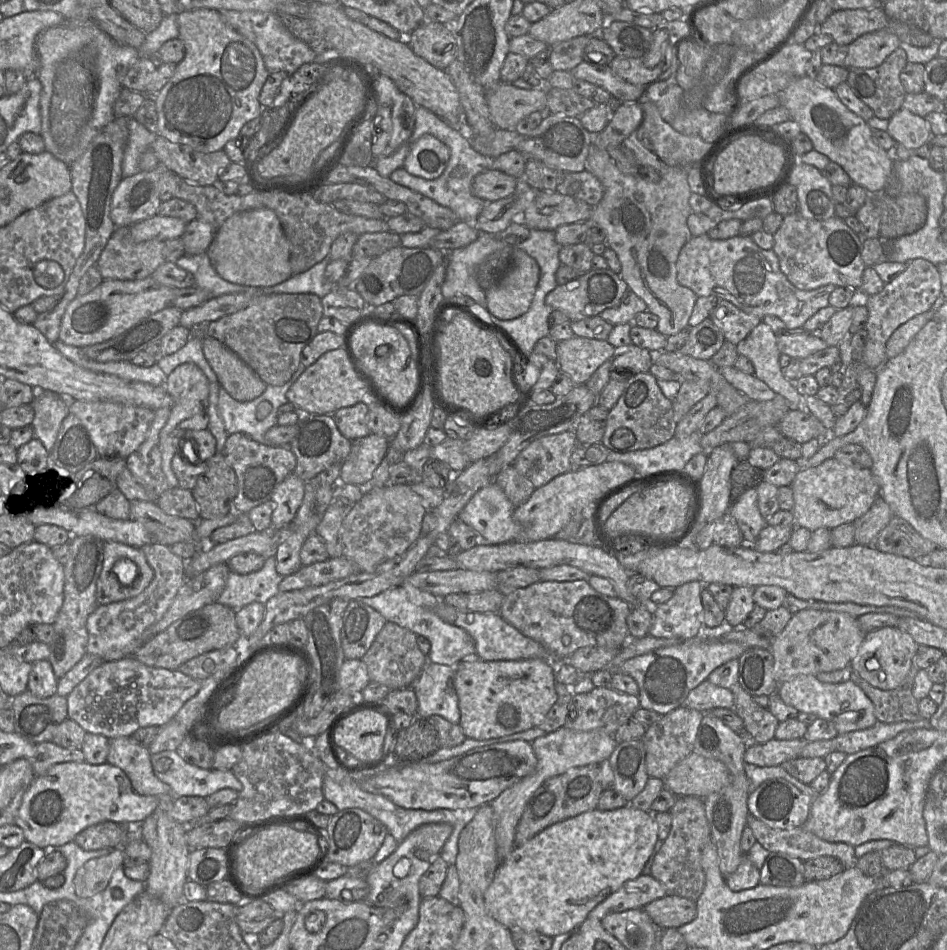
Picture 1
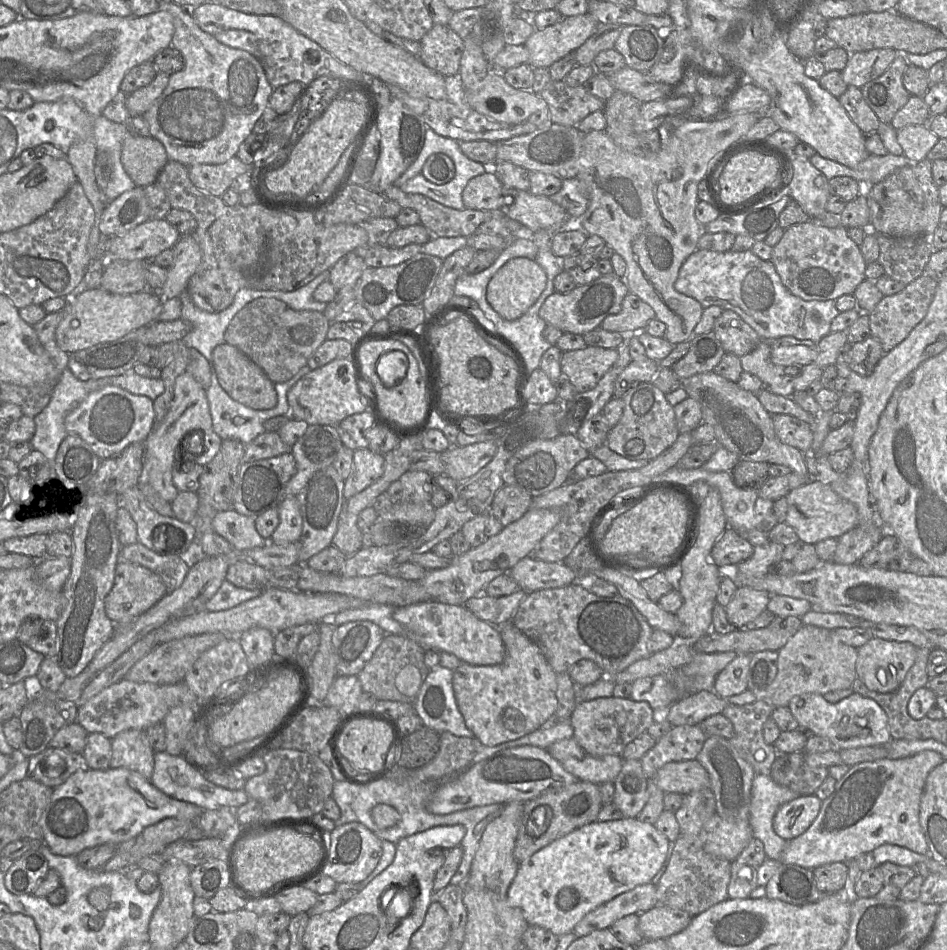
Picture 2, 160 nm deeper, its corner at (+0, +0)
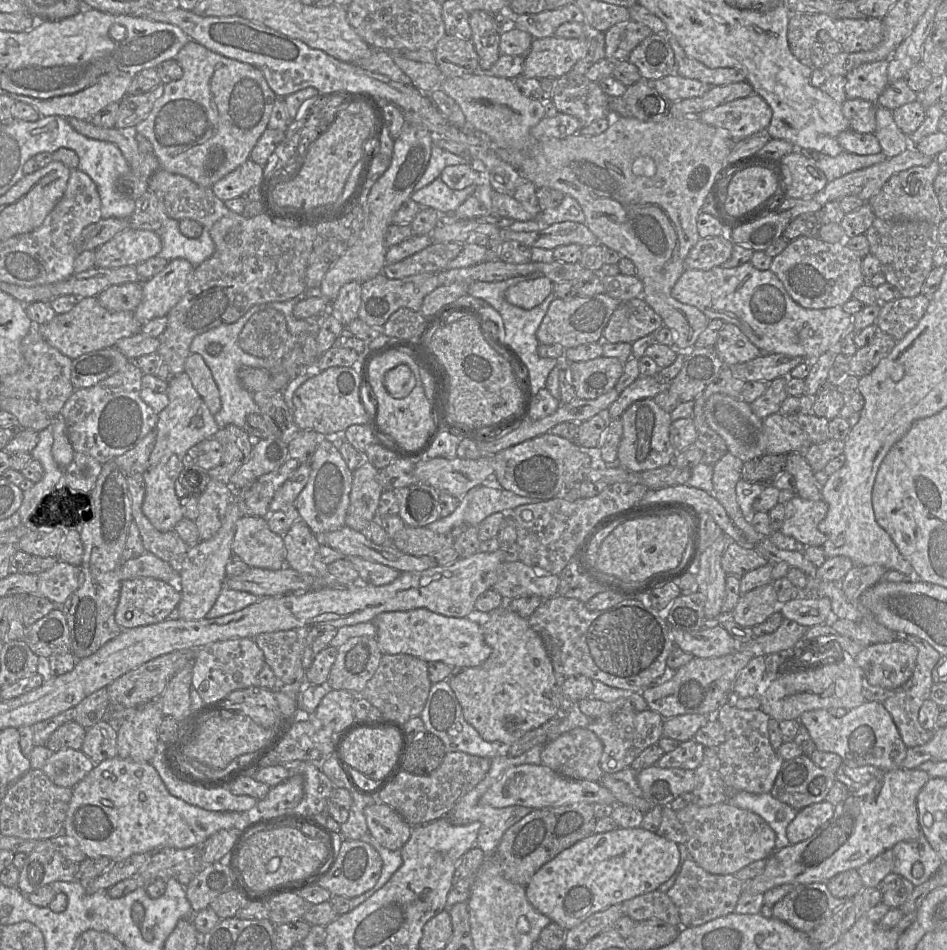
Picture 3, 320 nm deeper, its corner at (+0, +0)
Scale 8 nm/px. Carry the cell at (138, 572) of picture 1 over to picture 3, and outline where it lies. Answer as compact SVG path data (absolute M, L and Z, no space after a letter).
M152 577L124 580L115 610L115 621L122 629L159 623L175 614L180 601L181 593L177 584L170 584Z

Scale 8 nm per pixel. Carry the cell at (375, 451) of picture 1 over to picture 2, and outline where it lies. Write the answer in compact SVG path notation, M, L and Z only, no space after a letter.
M368 447L353 452L352 470L344 480L344 501L360 493L378 480L384 471L384 456Z

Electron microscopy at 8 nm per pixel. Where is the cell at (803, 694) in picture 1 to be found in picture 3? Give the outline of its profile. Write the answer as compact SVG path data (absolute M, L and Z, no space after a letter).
M866 701L842 717L835 717L826 709L806 711L798 721L807 729L816 749L838 754L847 766L869 765L886 772L901 768L906 757L907 747L890 713L879 702Z

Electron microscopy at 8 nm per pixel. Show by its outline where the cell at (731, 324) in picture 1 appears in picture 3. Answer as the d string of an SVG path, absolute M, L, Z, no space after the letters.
M724 323L719 330L715 349L721 361L727 366L744 363L761 355L761 350L731 323Z

